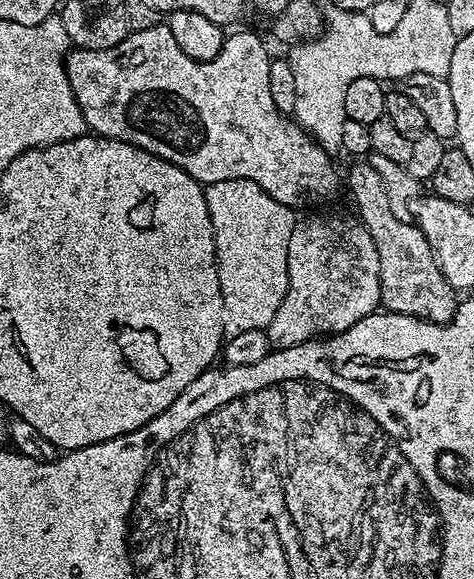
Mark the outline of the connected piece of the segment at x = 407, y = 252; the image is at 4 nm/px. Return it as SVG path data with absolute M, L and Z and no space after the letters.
M368 162L352 164L355 165L347 172L347 188L355 199L357 218L369 230L377 246L377 258L381 262L382 307L389 312L427 320L430 324L450 324L455 317L457 292L439 269L425 234L418 224L402 215L393 214L385 182L373 166Z

